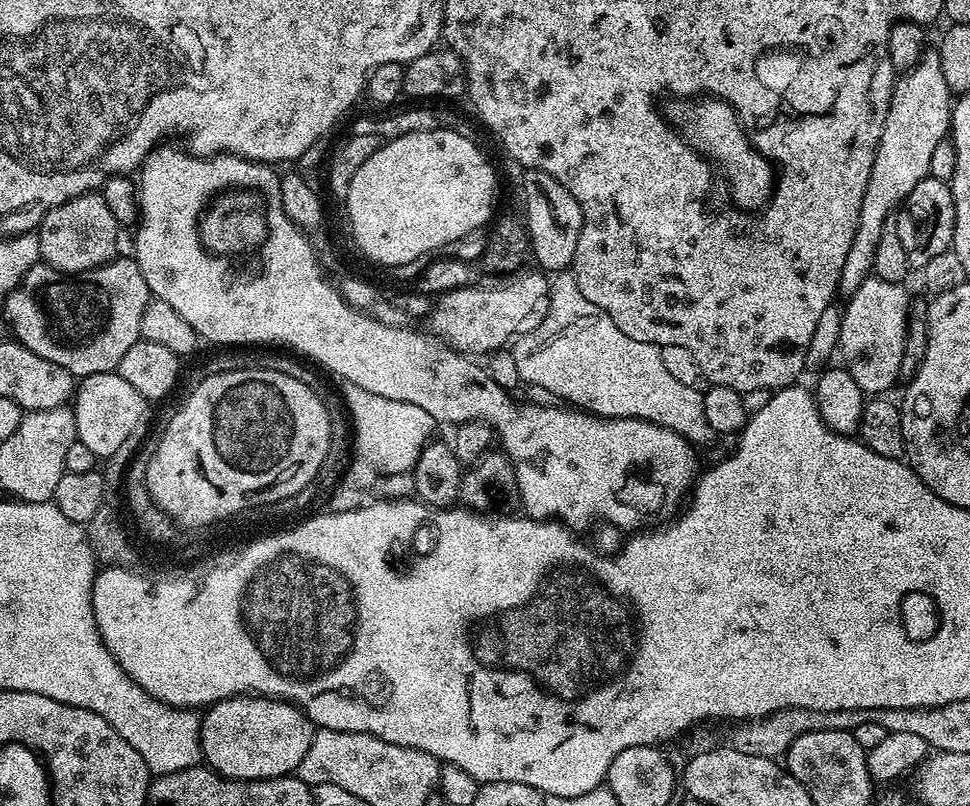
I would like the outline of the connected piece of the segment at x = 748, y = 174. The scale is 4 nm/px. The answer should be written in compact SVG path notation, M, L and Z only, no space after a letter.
M676 98L671 101L666 116L683 139L688 141L694 151L711 162L724 175L728 183L728 192L737 209L763 209L772 199L774 191L774 165L763 156L748 139L748 133L741 124L732 105L727 100L715 98Z

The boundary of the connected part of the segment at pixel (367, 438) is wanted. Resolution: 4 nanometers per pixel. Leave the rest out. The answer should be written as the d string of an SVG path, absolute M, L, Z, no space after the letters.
M345 383L344 400L348 403L348 412L352 415L352 424L356 427L356 448L359 459L366 462L374 462L377 473L384 474L389 472L390 475L396 476L399 472L404 474L411 473L412 467L418 462L422 450L433 439L432 427L434 421L422 406L411 404L410 402L394 402L390 398L382 398L378 394L370 394L370 390L364 390L357 384Z

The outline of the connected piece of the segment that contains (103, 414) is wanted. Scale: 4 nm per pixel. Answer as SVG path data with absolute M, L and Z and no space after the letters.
M115 371L83 377L75 385L74 399L70 407L76 419L76 439L81 440L88 449L94 450L96 457L104 458L114 455L135 434L136 427L144 416L146 401L142 398L142 394L138 394L138 390L134 390L134 386L130 386L130 382L126 382L126 378L120 376L119 371Z

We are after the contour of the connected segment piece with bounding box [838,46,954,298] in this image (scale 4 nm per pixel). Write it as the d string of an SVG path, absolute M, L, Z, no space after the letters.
M925 47L914 67L892 84L890 106L886 110L886 122L882 126L882 138L874 154L874 166L866 182L866 194L862 194L862 210L858 210L858 226L854 242L850 242L850 254L842 265L840 275L841 297L847 298L862 286L862 282L873 275L874 250L878 250L878 238L886 218L907 201L910 190L928 176L930 157L938 142L949 135L952 127L952 106L954 94L946 86L942 74L942 58L935 47Z

